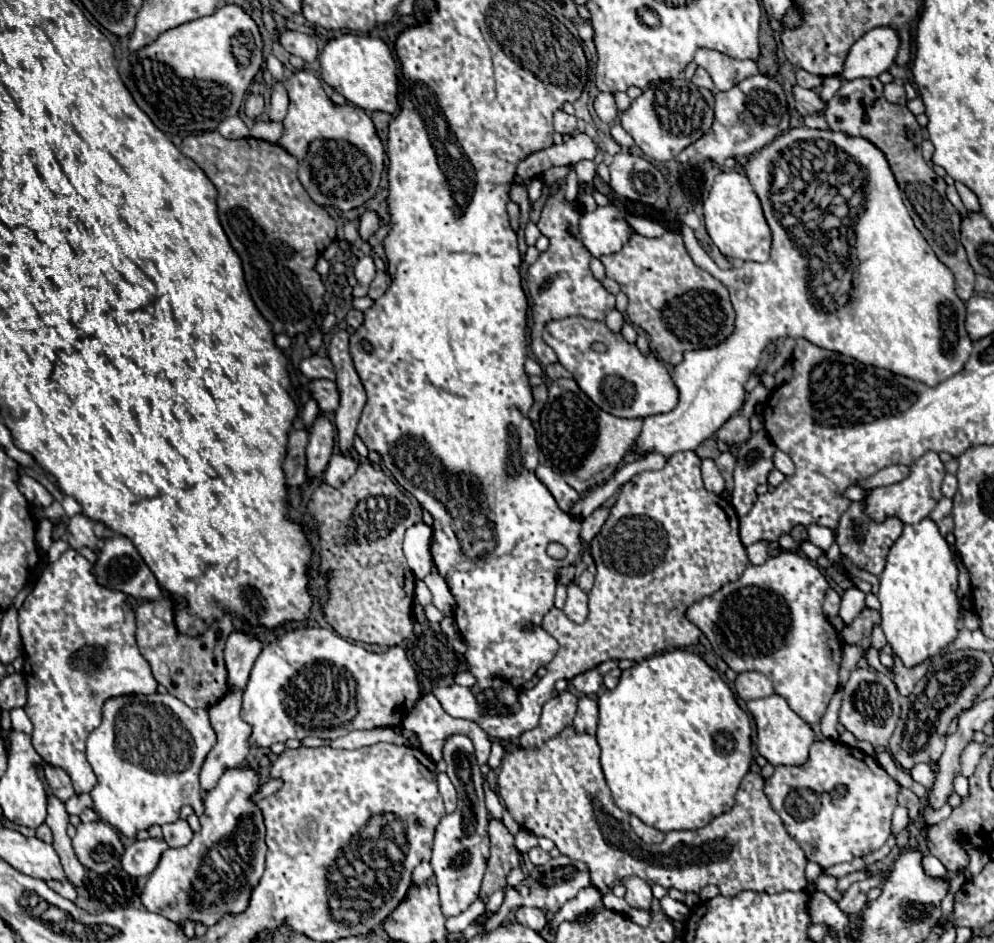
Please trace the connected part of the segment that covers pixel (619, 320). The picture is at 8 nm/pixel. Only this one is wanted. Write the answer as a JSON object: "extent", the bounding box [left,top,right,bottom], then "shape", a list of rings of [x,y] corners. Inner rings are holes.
{"extent":[605,310,625,334],"shape":[[[613,310],[613,312],[607,316],[605,324],[609,326],[609,330],[611,330],[613,334],[619,334],[621,328],[623,328],[623,324],[625,324],[625,320],[623,320],[623,316],[621,316],[617,310]]]}

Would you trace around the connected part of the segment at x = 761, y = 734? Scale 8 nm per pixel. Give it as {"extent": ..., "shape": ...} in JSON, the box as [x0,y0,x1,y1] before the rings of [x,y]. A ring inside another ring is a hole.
{"extent":[747,694,815,766],"shape":[[[771,694],[767,698],[749,700],[747,710],[753,714],[757,726],[757,750],[763,758],[767,758],[767,762],[777,766],[777,764],[803,764],[807,760],[809,746],[815,742],[815,732],[801,716],[797,716],[789,708],[783,696]]]}

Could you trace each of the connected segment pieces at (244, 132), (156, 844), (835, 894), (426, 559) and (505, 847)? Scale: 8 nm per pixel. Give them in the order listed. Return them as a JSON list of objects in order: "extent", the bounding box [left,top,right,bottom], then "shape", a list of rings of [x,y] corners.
[{"extent":[219,116,249,138],"shape":[[[231,116],[231,118],[225,118],[221,124],[219,124],[219,134],[225,136],[225,138],[245,138],[249,136],[249,128],[245,126],[245,122],[239,118],[239,116]]]},{"extent":[121,838,165,878],"shape":[[[147,838],[147,840],[135,840],[129,844],[121,856],[121,868],[125,874],[133,878],[143,878],[153,872],[157,866],[157,860],[161,858],[161,852],[165,852],[163,840]]]},{"extent":[815,874,843,902],"shape":[[[821,874],[821,876],[815,880],[815,890],[825,892],[833,902],[839,902],[839,900],[843,898],[843,894],[837,890],[837,878],[833,878],[833,876]]]},{"extent":[403,522,433,578],"shape":[[[417,522],[405,532],[403,552],[407,556],[409,568],[415,572],[417,578],[425,578],[433,568],[433,560],[429,556],[429,538],[431,528],[425,522]]]},{"extent":[479,818,519,902],"shape":[[[495,818],[489,822],[489,838],[491,838],[491,858],[487,862],[487,872],[479,894],[483,902],[487,902],[487,898],[505,884],[505,876],[511,872],[511,868],[519,866],[519,852],[513,846],[513,836],[507,832],[503,822]]]}]

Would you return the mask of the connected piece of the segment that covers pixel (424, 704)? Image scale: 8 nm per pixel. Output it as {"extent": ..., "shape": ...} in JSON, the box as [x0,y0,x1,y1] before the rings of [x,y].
{"extent":[401,692,491,764],"shape":[[[427,692],[423,694],[417,704],[413,706],[413,710],[405,716],[405,720],[401,722],[405,730],[409,732],[415,732],[419,736],[419,742],[421,742],[421,750],[435,762],[439,762],[439,752],[443,750],[443,744],[445,744],[445,738],[453,736],[453,734],[465,734],[471,738],[473,746],[475,746],[475,758],[479,764],[487,764],[487,758],[489,758],[489,752],[491,752],[491,740],[489,736],[485,736],[485,732],[481,732],[481,728],[477,728],[475,722],[469,722],[469,720],[457,720],[457,718],[451,718],[439,704],[439,700]]]}

